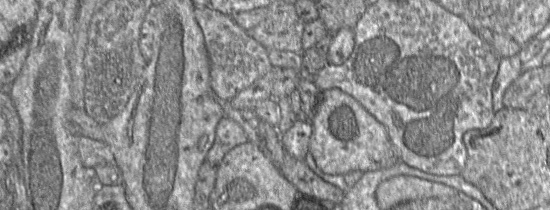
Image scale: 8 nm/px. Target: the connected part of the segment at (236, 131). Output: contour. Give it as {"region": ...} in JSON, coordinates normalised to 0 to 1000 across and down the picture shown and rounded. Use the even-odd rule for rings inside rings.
{"region":[[[405,552],[393,600],[389,681],[375,738],[375,767],[396,790],[413,724],[449,671],[442,610],[429,576]]]}

